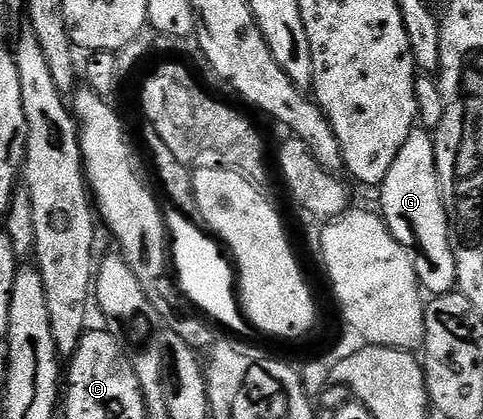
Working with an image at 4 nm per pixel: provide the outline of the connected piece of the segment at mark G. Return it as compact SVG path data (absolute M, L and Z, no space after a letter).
M413 128L394 163L390 163L390 171L386 171L386 179L378 192L378 212L392 238L410 255L421 290L428 295L453 292L457 288L456 264L448 242L448 220L436 178L436 142L431 132Z

